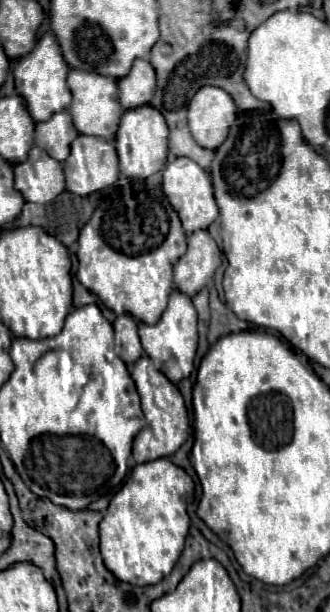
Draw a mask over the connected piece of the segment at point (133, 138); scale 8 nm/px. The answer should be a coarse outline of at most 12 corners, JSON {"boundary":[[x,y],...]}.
{"boundary":[[151,105],[123,113],[121,173],[147,179],[167,161],[167,123]]}

